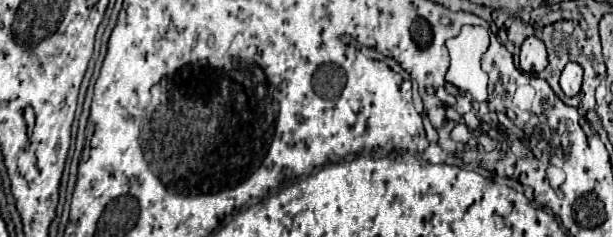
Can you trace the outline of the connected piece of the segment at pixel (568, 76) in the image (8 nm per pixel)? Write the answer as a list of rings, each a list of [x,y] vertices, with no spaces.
[[[569,62],[561,72],[559,86],[565,96],[575,96],[581,90],[581,80],[583,80],[583,68],[575,62]]]

